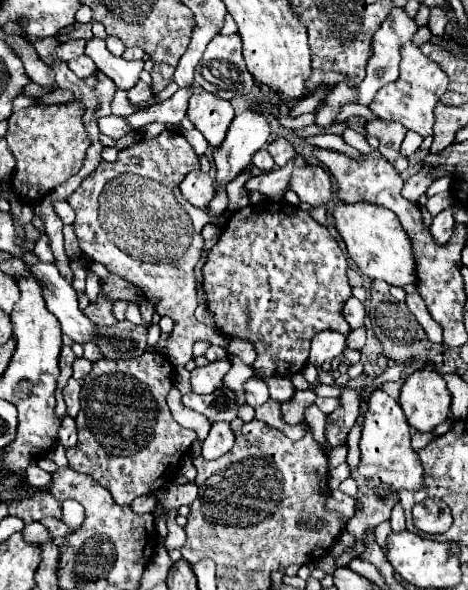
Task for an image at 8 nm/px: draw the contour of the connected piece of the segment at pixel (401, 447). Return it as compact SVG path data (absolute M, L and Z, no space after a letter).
M376 389L368 401L368 413L360 439L360 453L360 465L352 469L352 477L358 483L356 499L360 503L360 509L346 523L346 531L352 533L362 545L366 545L366 533L374 533L374 529L380 523L390 521L390 513L394 505L400 501L398 491L416 491L424 487L424 469L420 465L418 455L410 447L410 427L406 415L400 403L380 389Z

